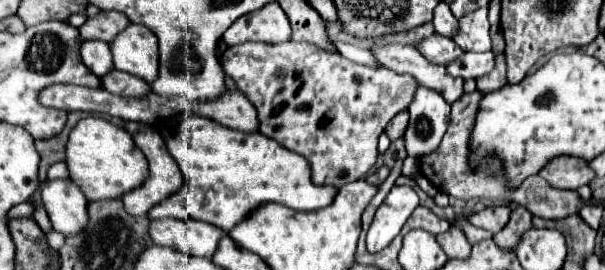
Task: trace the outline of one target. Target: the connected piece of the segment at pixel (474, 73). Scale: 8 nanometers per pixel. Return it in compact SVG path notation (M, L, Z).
M487 51L487 53L463 53L459 59L455 59L453 63L447 65L447 71L453 77L461 77L461 79L475 77L475 79L479 79L479 77L487 75L493 67L495 67L493 51Z

